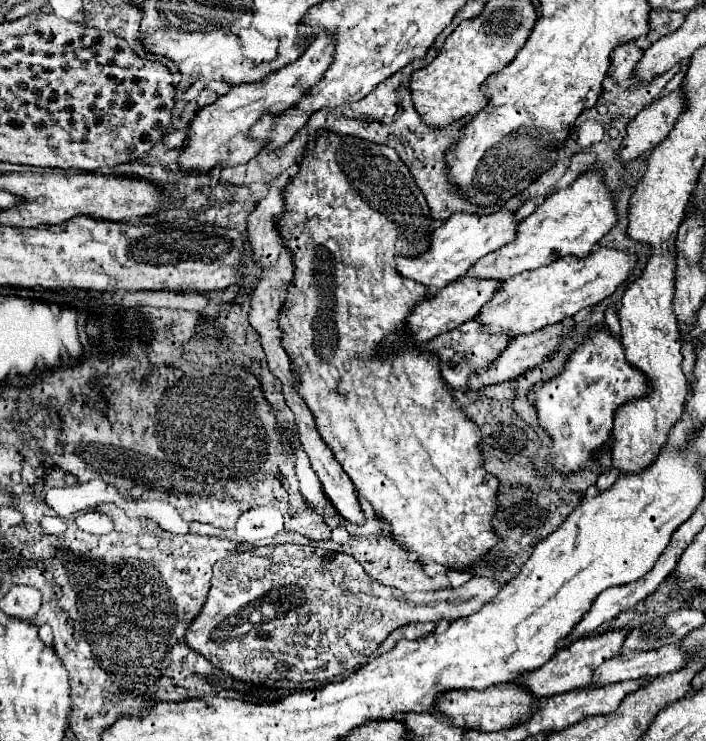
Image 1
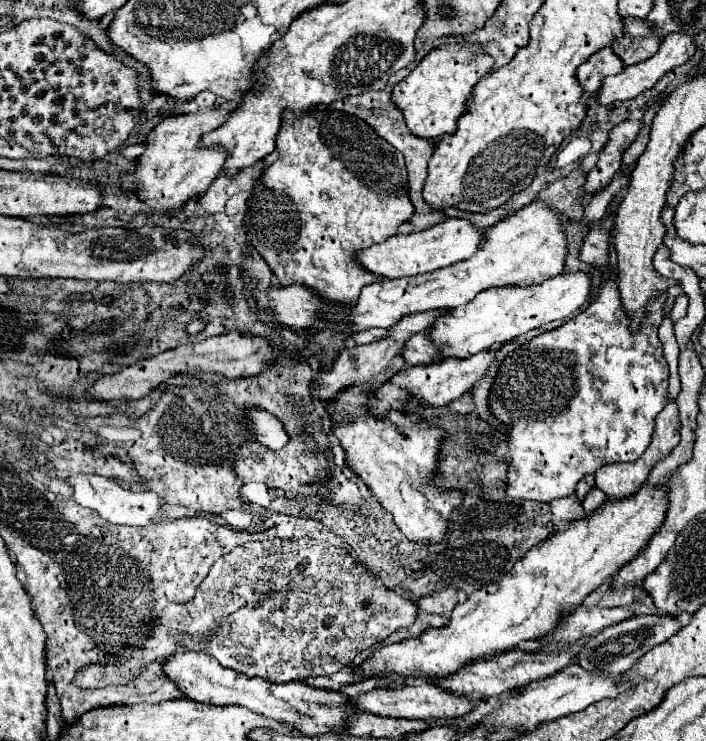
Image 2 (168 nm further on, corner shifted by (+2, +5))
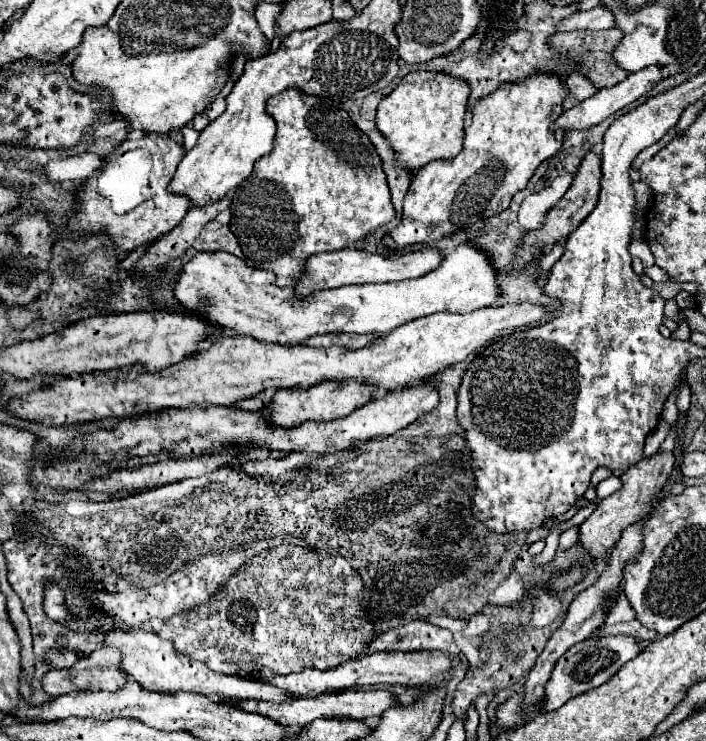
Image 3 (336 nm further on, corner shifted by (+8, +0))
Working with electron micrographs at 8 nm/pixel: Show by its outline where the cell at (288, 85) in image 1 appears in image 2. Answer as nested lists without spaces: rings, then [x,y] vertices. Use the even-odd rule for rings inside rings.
[[[218,105],[210,109],[200,109],[188,115],[172,115],[164,119],[146,137],[146,153],[138,157],[138,167],[132,175],[124,177],[126,189],[136,189],[138,197],[146,201],[152,209],[178,209],[192,197],[200,197],[208,185],[218,177],[226,163],[226,149],[222,145],[204,147],[202,137],[218,129],[234,111],[220,109]]]

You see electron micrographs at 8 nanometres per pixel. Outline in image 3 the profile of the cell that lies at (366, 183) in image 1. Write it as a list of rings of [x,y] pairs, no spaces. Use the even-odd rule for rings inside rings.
[[[290,86],[288,92],[272,96],[266,110],[278,126],[274,148],[268,156],[256,160],[252,176],[234,190],[230,230],[238,238],[248,260],[258,268],[272,270],[278,286],[292,286],[298,282],[312,254],[342,250],[346,242],[364,240],[372,228],[388,224],[396,212],[390,202],[390,188],[382,162],[368,136],[354,126],[346,110],[338,110],[326,98],[308,96],[294,86]]]

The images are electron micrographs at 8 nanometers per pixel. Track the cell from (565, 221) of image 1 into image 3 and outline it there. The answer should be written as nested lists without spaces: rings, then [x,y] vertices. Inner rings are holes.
[[[470,242],[446,252],[440,266],[420,278],[320,290],[308,298],[296,298],[292,288],[276,286],[270,270],[246,266],[244,260],[230,252],[200,252],[182,266],[182,272],[174,284],[174,296],[186,310],[200,310],[212,322],[228,328],[234,334],[246,334],[258,342],[284,346],[302,344],[310,336],[330,332],[384,336],[404,322],[428,314],[464,314],[492,306],[500,298],[490,260]]]

